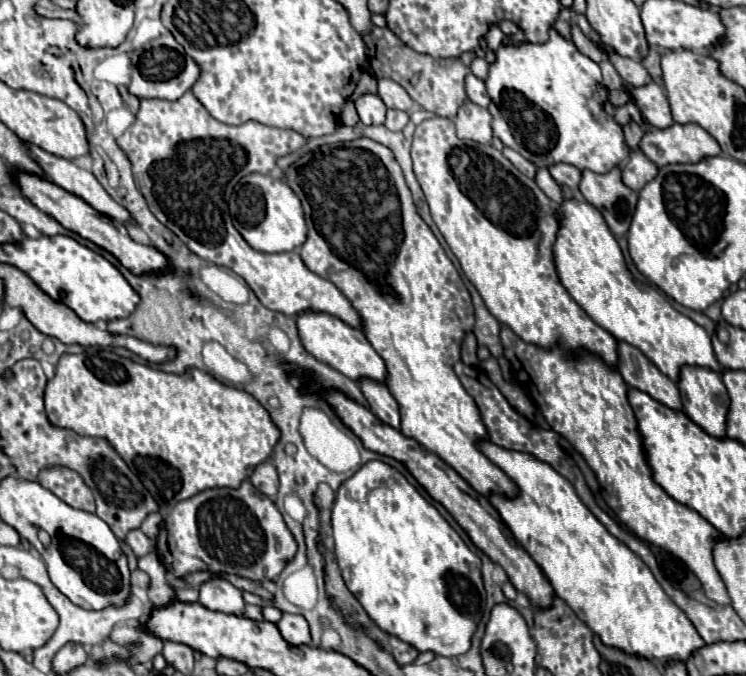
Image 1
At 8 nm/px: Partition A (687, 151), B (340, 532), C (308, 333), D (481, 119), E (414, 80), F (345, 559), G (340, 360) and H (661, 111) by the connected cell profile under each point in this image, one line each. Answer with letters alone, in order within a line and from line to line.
A
B F
C G
D
E
H

